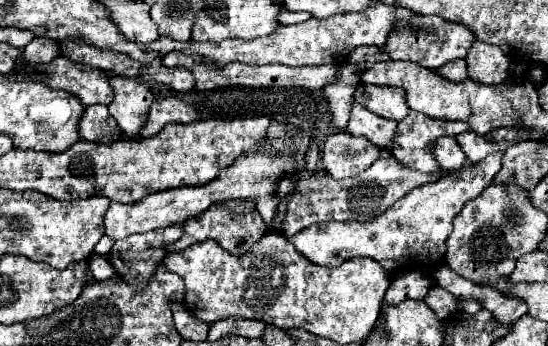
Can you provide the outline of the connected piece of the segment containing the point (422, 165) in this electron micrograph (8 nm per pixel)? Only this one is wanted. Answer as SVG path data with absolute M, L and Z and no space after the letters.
M410 113L398 123L394 135L394 151L390 151L390 155L394 155L404 167L430 173L438 169L430 145L434 145L436 139L444 135L460 135L469 129L468 123L464 121L432 119L422 113Z

